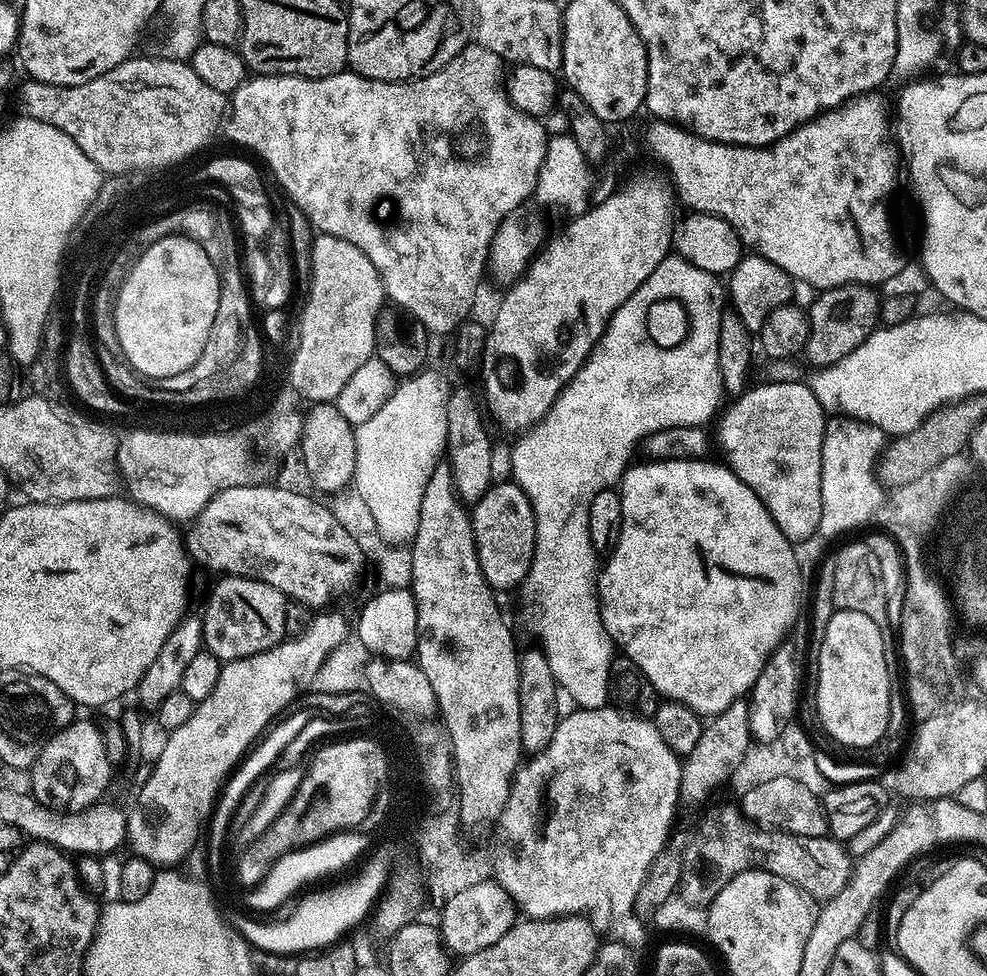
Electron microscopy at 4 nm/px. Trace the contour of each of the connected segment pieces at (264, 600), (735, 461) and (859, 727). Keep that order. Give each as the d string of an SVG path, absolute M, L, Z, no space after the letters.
M221 575L204 604L204 648L222 662L262 654L285 639L289 601L274 586L254 578Z
M784 380L781 384L760 384L749 387L747 390L732 402L732 405L723 409L720 420L720 444L724 447L724 454L727 467L735 472L736 477L742 482L746 482L746 486L750 486L750 490L754 490L754 494L758 494L758 498L766 506L766 510L770 514L770 518L774 518L774 522L778 526L778 530L782 530L782 534L786 534L786 538L793 542L799 540L808 540L813 535L817 535L820 518L822 516L822 438L824 437L824 422L826 413L823 406L818 402L818 398L813 394L811 387L807 383L795 384L792 380Z
M858 610L833 611L830 622L826 622L826 630L819 637L820 653L816 656L816 712L820 715L820 724L840 744L848 748L872 748L888 732L888 719L892 716L892 676L888 673L888 652L884 649L886 632L874 626L874 621L866 618L866 614L858 614Z

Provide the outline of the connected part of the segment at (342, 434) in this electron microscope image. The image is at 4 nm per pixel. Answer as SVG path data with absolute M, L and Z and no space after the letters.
M316 402L306 412L301 430L298 456L304 459L304 468L312 484L320 492L340 492L353 483L356 465L356 429L336 409L335 403Z

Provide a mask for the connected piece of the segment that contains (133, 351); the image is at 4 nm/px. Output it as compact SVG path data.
M166 234L145 251L124 277L116 296L116 324L119 351L132 371L141 377L166 378L182 374L198 361L218 314L220 279L214 262L198 242L183 234Z

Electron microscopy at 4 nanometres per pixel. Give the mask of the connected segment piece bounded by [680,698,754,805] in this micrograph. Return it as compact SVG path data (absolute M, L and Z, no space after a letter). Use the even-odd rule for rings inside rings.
M741 698L730 702L730 706L726 706L726 710L711 717L704 725L702 738L698 738L698 746L694 746L694 750L690 750L690 754L683 757L680 770L681 801L685 805L694 804L698 800L704 799L708 792L714 791L716 785L722 783L728 775L731 777L733 772L745 763L750 752L748 743L752 744L753 740L747 699Z

